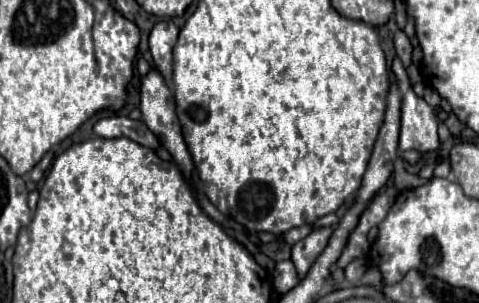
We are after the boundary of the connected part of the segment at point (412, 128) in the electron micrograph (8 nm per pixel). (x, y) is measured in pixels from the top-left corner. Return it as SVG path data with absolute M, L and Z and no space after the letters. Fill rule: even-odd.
M409 88L401 102L399 150L433 152L437 148L439 136L435 112L423 98L417 98L415 92Z

